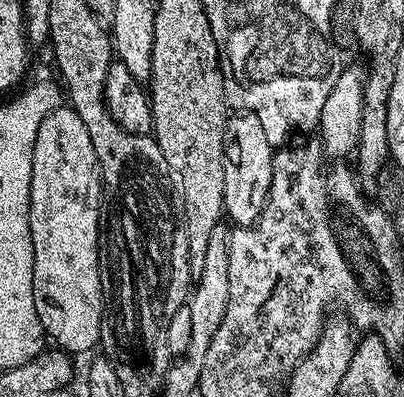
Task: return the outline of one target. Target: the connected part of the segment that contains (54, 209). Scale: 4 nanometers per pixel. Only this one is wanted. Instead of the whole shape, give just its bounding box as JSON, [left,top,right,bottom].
[29,106,103,353]

